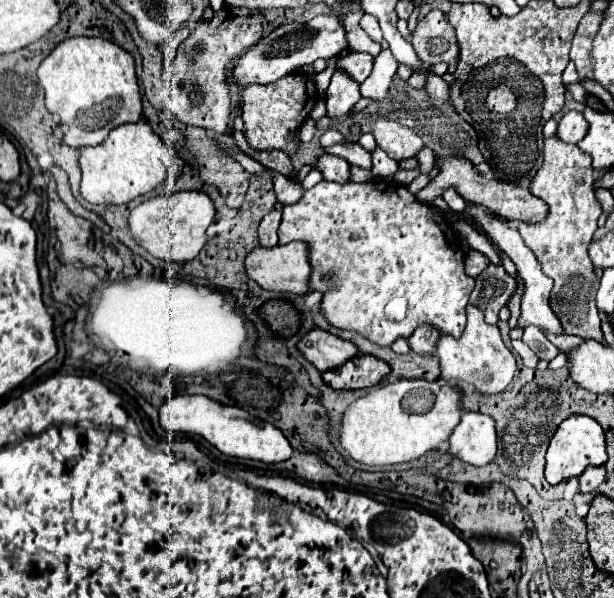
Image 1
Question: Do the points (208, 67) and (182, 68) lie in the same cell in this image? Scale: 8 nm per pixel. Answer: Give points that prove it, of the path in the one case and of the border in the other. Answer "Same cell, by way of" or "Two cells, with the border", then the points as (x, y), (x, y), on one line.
Same cell, by way of (195, 68)

